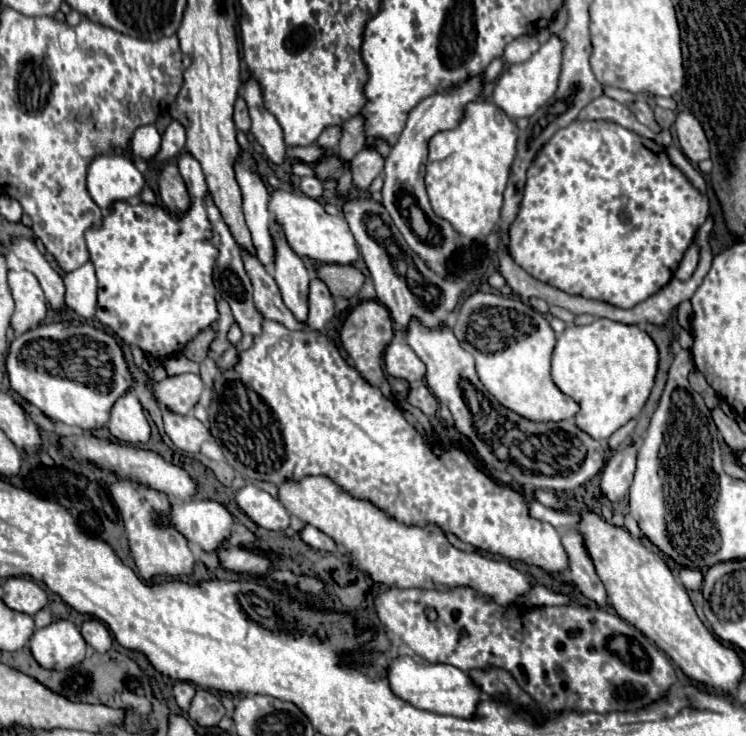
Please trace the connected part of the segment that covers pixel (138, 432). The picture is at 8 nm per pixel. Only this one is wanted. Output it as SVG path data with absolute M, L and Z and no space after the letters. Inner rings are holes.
M129 390L125 396L121 396L113 404L107 428L119 442L145 444L149 440L151 428L147 424L147 418L143 414L143 408L141 408L135 392Z

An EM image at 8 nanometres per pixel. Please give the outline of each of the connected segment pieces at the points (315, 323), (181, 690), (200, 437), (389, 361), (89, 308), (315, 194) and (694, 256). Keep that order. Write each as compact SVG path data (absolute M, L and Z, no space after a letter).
M315 276L309 284L309 318L307 318L307 324L311 330L323 330L323 326L329 320L333 320L333 316L335 316L333 296L331 296L327 284L323 284L323 280L319 280Z
M177 682L177 684L173 686L173 696L175 696L175 700L177 700L177 706L179 706L183 712L187 712L187 708L191 706L191 700L193 700L193 696L195 696L195 686L189 684L189 682Z
M163 408L163 422L165 422L165 432L171 438L171 442L189 454L199 454L199 448L203 442L213 440L209 428L199 422L195 416L179 416Z
M395 332L395 338L385 350L385 370L395 378L403 378L407 382L417 382L425 378L425 364L419 356L409 348L407 342Z
M87 262L81 268L63 276L65 280L65 302L81 318L91 320L97 304L97 276L93 264Z
M305 176L305 178L301 178L301 192L307 194L309 198L321 198L323 196L323 184L315 176Z
M695 242L687 248L687 252L685 252L685 256L683 256L683 260L675 272L677 280L689 280L691 278L691 274L695 272L695 268L699 264L699 252L701 252L701 248Z

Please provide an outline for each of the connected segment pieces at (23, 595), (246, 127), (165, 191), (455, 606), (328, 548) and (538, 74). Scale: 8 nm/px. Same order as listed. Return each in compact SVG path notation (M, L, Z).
M9 578L3 584L5 596L3 602L17 612L25 614L37 614L41 608L47 606L47 594L41 586L37 586L29 578Z
M239 98L239 100L235 102L235 116L233 116L233 120L235 120L237 130L241 130L241 132L245 132L245 134L251 130L251 118L249 118L247 104L245 104L243 98Z
M175 162L165 164L159 176L159 198L173 216L183 216L189 208L189 194Z
M387 588L381 590L373 602L381 624L421 658L437 664L451 664L463 672L487 666L505 668L545 712L559 712L563 708L577 712L639 710L661 698L677 680L671 662L645 634L617 614L609 614L601 608L539 606L515 612L515 606L497 606L477 596L471 588L453 588L449 592Z
M305 526L301 532L299 532L299 536L301 536L301 540L305 542L305 544L309 544L311 548L315 548L315 550L325 550L325 552L335 552L337 550L337 546L335 546L335 542L329 538L329 536L325 536L321 530L317 530L315 526Z
M551 36L549 42L541 44L541 48L521 64L509 64L499 80L495 82L493 90L493 100L499 108L507 112L509 118L523 118L523 116L533 116L557 90L559 82L559 72L561 72L561 56L563 56L563 44L557 36Z

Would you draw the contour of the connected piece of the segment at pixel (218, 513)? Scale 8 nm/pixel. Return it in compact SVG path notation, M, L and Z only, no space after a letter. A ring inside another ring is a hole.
M189 500L173 504L173 526L187 538L197 542L203 550L215 550L225 536L229 536L233 518L225 506L213 500Z

